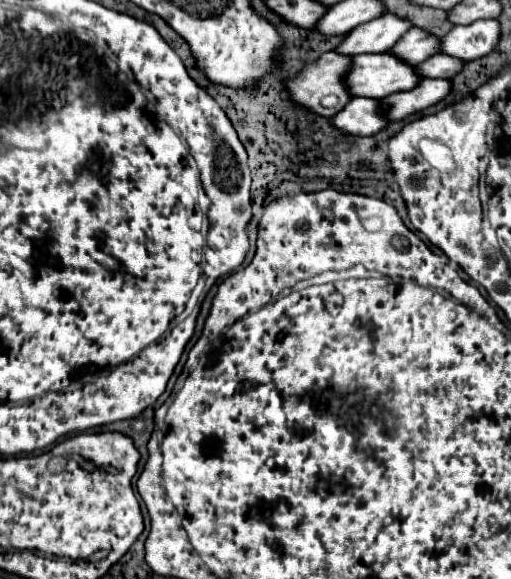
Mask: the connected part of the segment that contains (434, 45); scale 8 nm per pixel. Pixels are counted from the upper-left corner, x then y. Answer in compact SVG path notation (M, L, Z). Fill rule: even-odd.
M413 27L409 33L405 33L395 43L395 47L389 53L401 57L401 61L407 61L407 63L415 65L415 63L421 63L423 59L435 55L435 49L439 49L437 41L439 39L433 37L433 35L429 35L427 31Z

